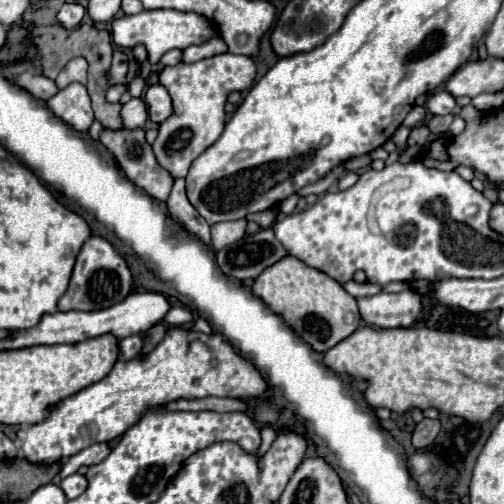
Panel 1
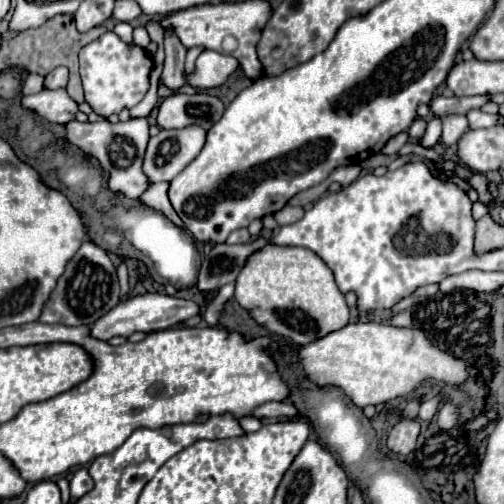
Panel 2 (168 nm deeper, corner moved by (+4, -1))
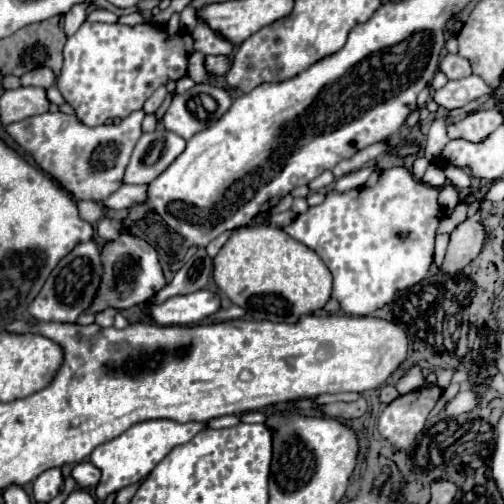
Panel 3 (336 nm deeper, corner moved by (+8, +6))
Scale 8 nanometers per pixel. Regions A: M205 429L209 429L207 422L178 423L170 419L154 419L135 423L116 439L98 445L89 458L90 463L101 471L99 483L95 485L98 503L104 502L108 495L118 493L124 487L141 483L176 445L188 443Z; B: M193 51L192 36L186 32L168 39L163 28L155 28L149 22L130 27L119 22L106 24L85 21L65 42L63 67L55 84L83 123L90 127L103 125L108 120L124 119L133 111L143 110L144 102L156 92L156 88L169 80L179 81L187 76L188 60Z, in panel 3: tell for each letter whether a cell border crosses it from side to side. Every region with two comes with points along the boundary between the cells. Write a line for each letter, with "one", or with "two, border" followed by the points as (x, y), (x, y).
A: one
B: one

